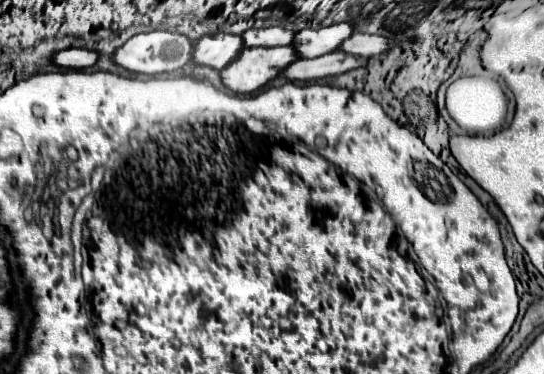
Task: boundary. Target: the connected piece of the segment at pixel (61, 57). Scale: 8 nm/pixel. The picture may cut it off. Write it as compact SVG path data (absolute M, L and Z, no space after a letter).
M64 49L52 55L52 63L66 69L84 69L94 65L98 59L98 53L86 51L86 49Z

